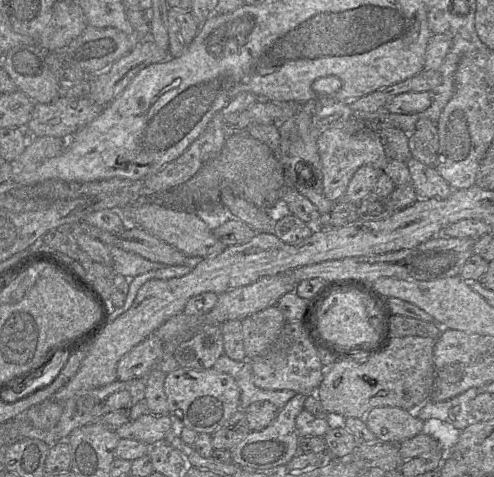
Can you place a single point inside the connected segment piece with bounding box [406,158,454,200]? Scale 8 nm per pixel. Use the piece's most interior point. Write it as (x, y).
(428, 184)

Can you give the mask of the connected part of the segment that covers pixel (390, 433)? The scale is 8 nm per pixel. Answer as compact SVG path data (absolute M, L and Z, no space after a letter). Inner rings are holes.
M398 407L373 408L365 415L364 422L377 441L394 444L415 437L423 429L423 421L416 416L415 411Z

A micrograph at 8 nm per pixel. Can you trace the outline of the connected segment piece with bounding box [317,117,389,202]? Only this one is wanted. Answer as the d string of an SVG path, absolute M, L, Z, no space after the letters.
M346 117L325 129L317 141L317 149L322 163L323 194L334 202L344 196L355 172L362 166L372 166L384 170L387 158L379 130L365 126L363 122Z

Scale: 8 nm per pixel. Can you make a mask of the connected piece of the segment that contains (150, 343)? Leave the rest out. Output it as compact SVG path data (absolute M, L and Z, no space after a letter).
M150 334L118 362L117 380L128 381L149 374L162 357L163 342Z

